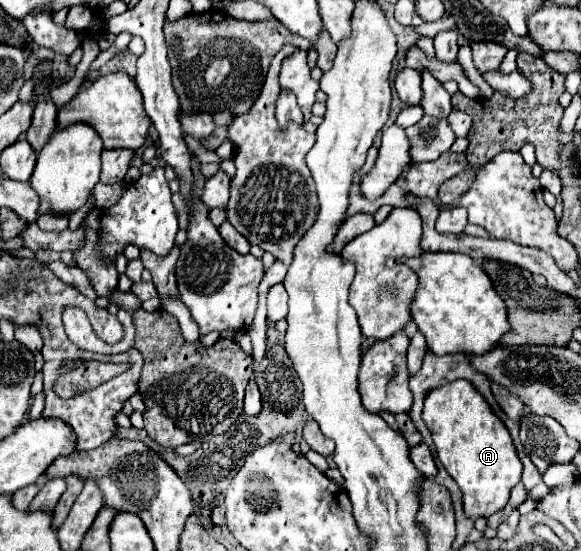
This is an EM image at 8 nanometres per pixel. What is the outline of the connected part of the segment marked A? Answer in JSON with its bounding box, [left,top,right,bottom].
[423,380,523,518]

